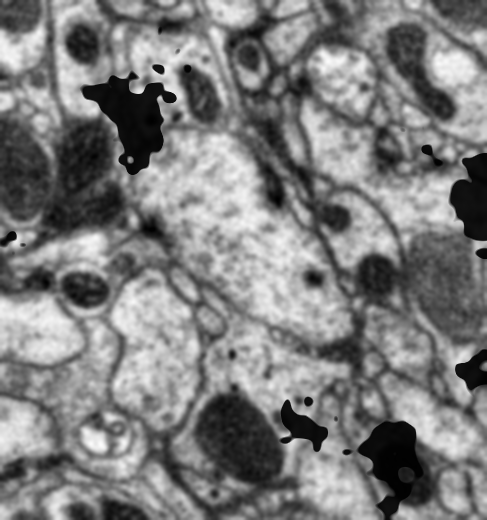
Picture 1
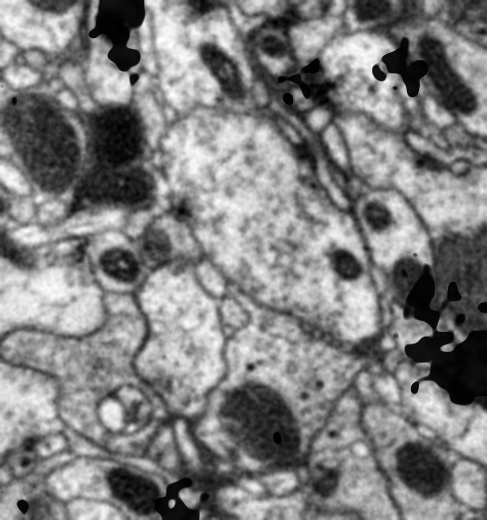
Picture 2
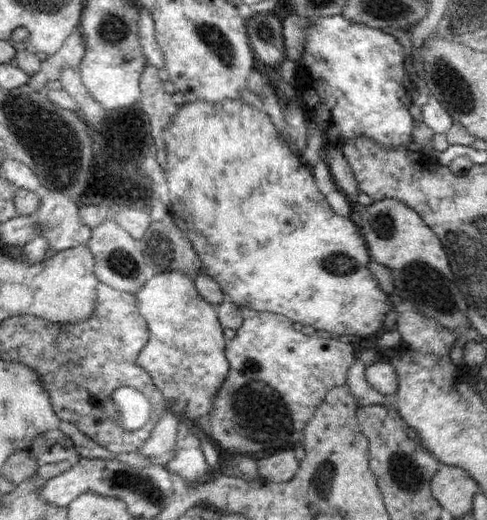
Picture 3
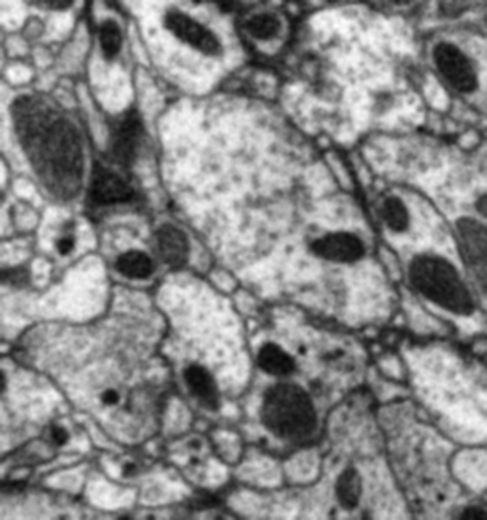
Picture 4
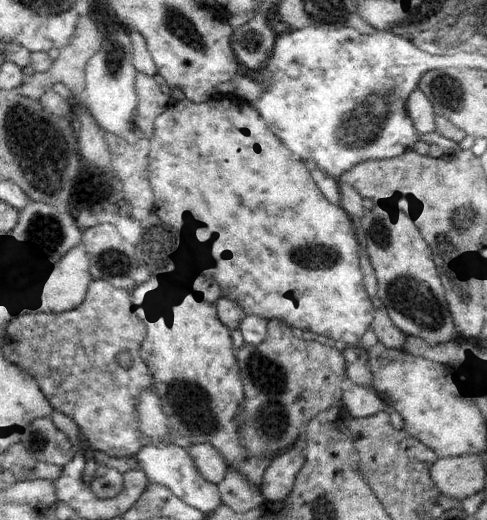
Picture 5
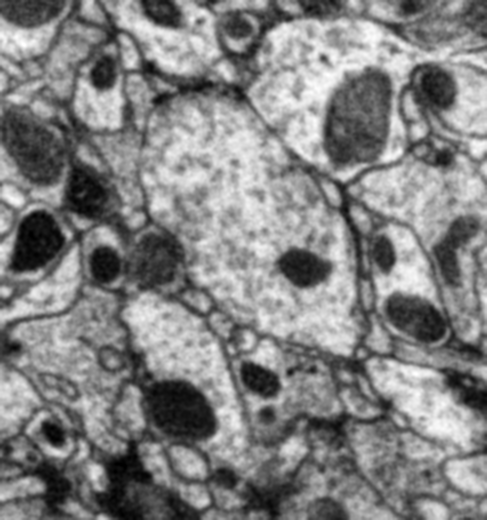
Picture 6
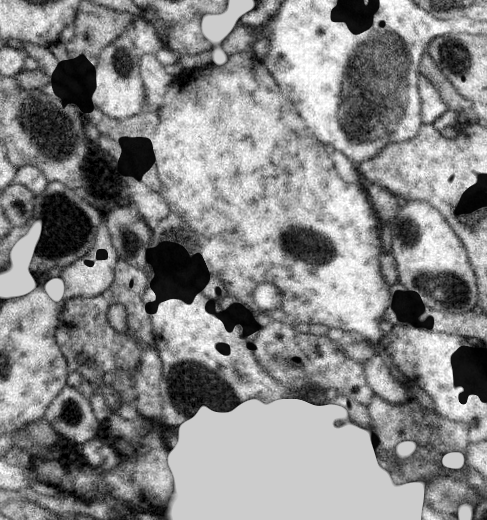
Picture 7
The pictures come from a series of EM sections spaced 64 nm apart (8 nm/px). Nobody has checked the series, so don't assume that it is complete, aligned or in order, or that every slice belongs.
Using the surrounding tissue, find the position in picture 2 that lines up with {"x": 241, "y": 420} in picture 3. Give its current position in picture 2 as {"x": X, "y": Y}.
{"x": 240, "y": 428}

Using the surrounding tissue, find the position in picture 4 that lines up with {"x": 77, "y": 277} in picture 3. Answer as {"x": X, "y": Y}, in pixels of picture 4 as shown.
{"x": 93, "y": 284}

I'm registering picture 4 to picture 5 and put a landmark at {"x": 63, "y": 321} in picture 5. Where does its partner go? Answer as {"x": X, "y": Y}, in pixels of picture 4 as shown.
{"x": 82, "y": 327}

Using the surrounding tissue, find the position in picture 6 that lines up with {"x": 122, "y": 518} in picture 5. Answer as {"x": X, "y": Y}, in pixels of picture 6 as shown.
{"x": 117, "y": 512}

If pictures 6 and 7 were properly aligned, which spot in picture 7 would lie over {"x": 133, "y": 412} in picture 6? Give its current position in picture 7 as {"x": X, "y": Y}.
{"x": 155, "y": 392}

